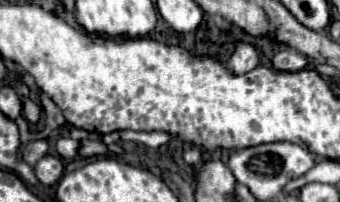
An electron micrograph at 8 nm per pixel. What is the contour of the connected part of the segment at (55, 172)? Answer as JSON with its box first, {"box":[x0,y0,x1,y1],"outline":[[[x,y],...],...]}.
{"box":[34,154,64,186],"outline":[[[48,154],[42,160],[38,160],[38,164],[34,166],[34,172],[36,172],[36,178],[42,184],[52,186],[52,184],[56,184],[62,178],[62,174],[64,174],[64,162],[56,154]]]}

